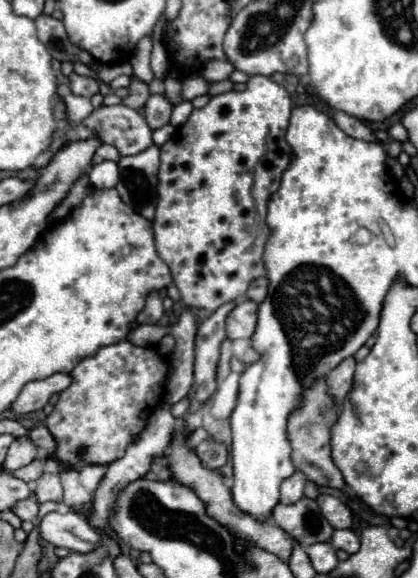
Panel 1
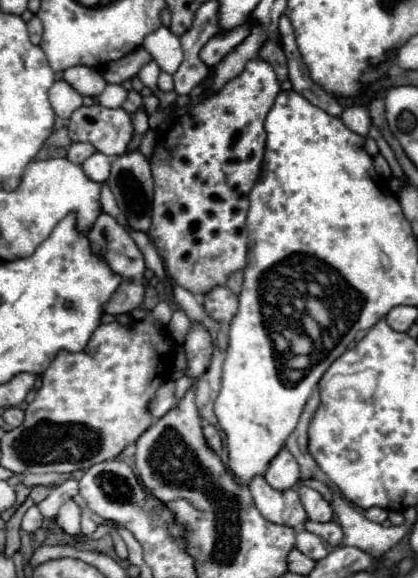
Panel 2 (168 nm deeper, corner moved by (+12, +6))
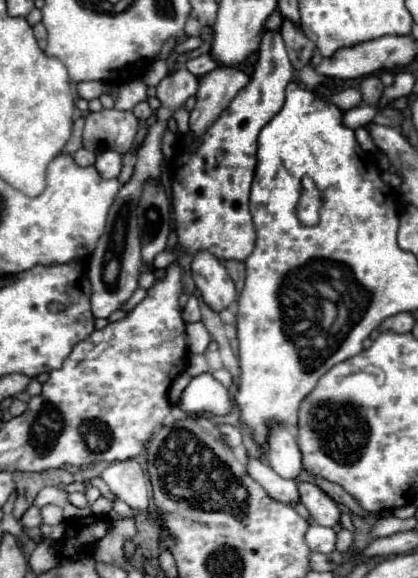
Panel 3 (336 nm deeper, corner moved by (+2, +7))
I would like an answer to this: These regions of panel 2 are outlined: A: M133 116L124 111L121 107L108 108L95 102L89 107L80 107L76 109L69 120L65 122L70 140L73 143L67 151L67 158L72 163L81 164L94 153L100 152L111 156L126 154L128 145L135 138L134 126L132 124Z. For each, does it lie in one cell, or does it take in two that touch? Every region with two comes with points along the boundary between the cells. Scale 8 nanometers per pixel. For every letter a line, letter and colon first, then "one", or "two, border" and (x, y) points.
A: two, border (73, 142), (87, 141), (97, 151)

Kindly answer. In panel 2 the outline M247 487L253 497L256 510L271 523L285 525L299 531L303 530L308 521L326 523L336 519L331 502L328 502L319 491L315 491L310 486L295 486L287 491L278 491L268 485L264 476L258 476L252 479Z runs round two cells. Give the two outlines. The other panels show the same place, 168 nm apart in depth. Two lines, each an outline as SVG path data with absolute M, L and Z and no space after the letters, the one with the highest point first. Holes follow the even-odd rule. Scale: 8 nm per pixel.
M264 476L252 479L247 487L256 510L267 521L292 527L295 531L303 530L305 523L309 521L296 488L278 491L268 485Z
M295 486L295 488L300 495L309 521L326 523L336 519L331 502L328 502L319 491L315 491L310 486Z

